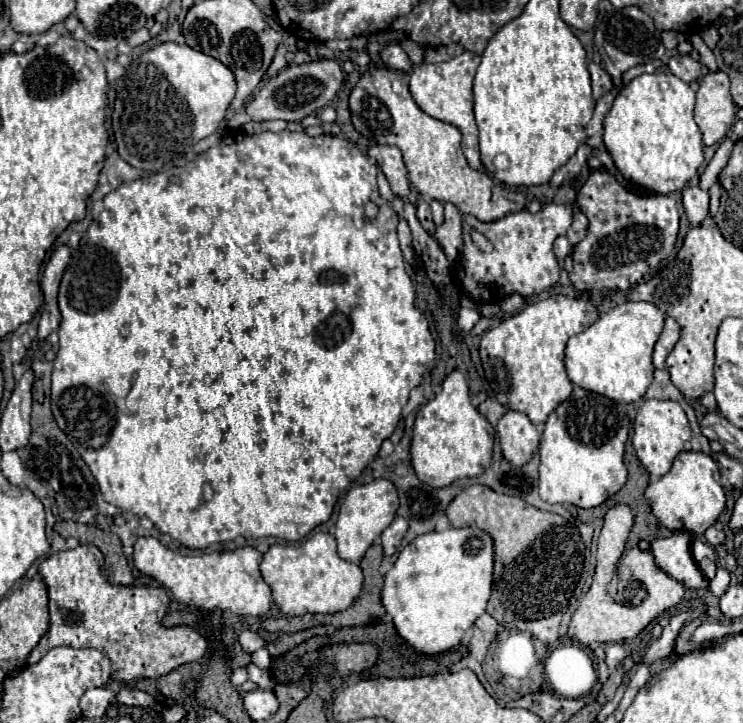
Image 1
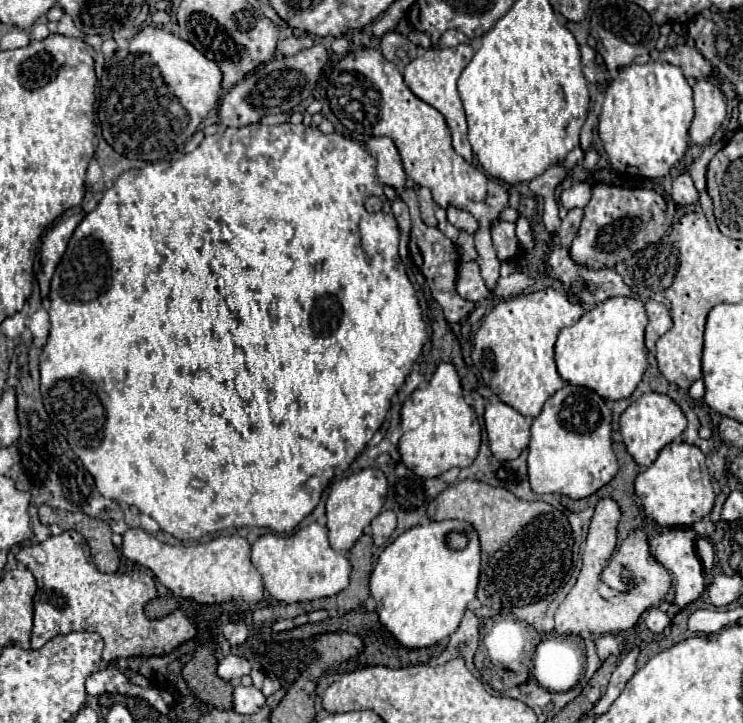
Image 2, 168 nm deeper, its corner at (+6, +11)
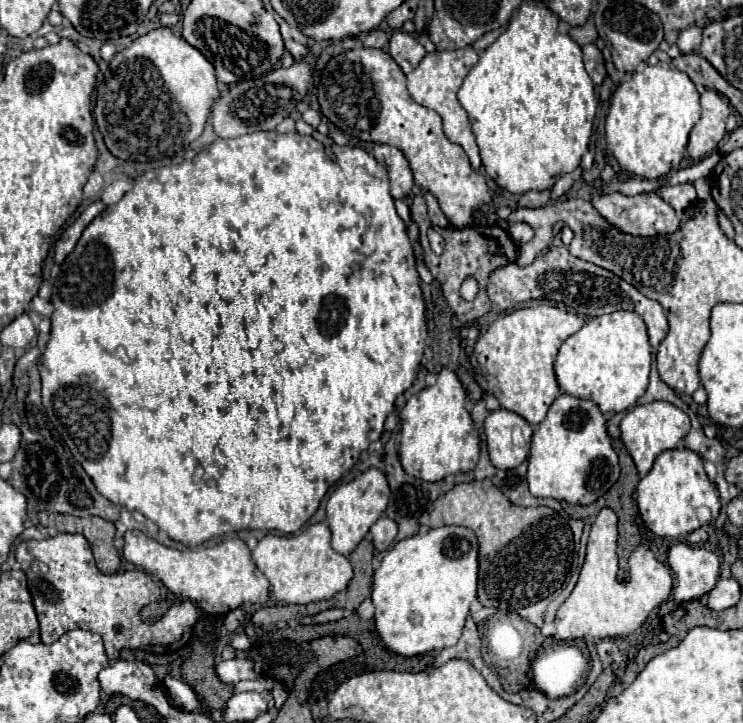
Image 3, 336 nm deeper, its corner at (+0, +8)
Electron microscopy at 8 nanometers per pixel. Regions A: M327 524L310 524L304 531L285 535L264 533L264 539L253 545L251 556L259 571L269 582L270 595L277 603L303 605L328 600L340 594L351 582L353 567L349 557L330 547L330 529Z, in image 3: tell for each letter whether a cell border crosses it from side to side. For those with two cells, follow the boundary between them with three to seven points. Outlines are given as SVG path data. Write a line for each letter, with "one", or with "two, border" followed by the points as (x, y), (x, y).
A: one

